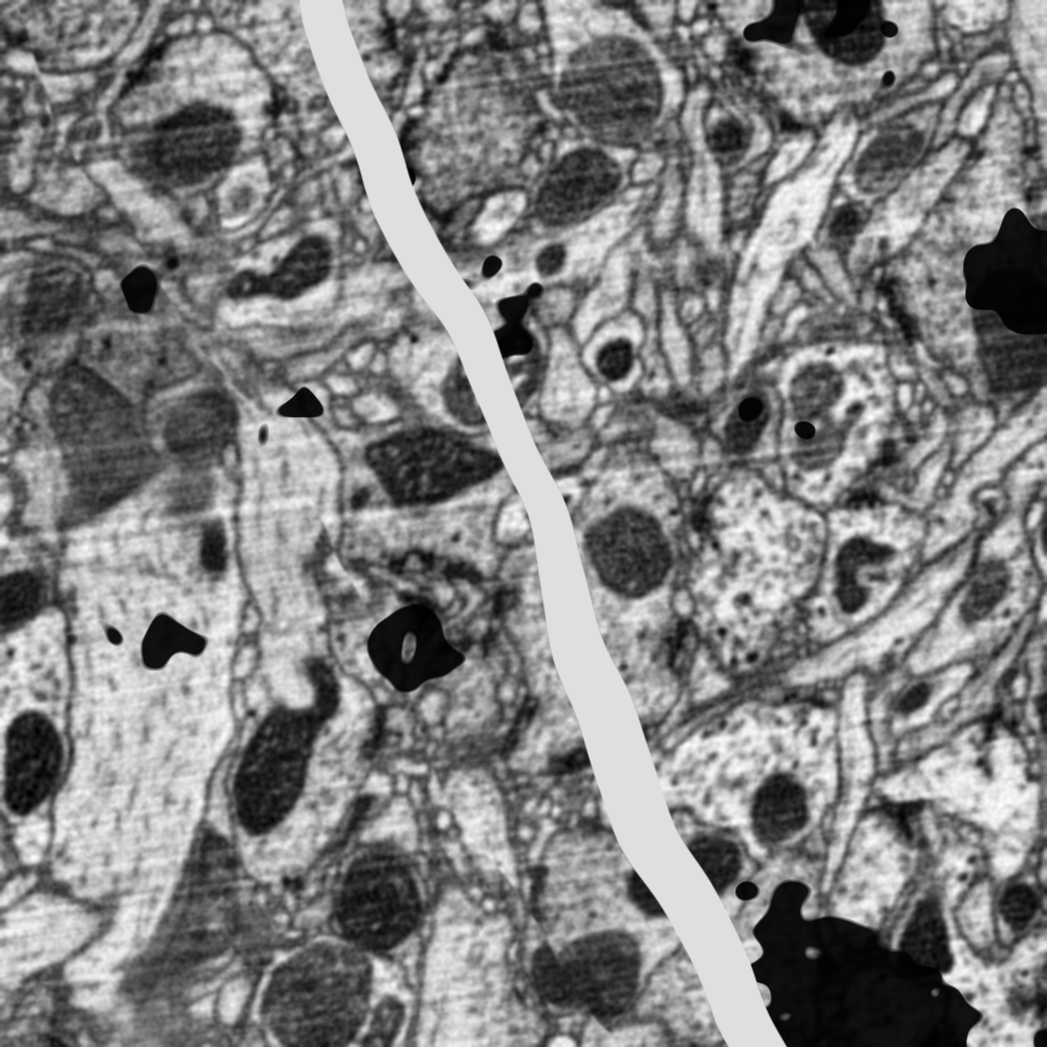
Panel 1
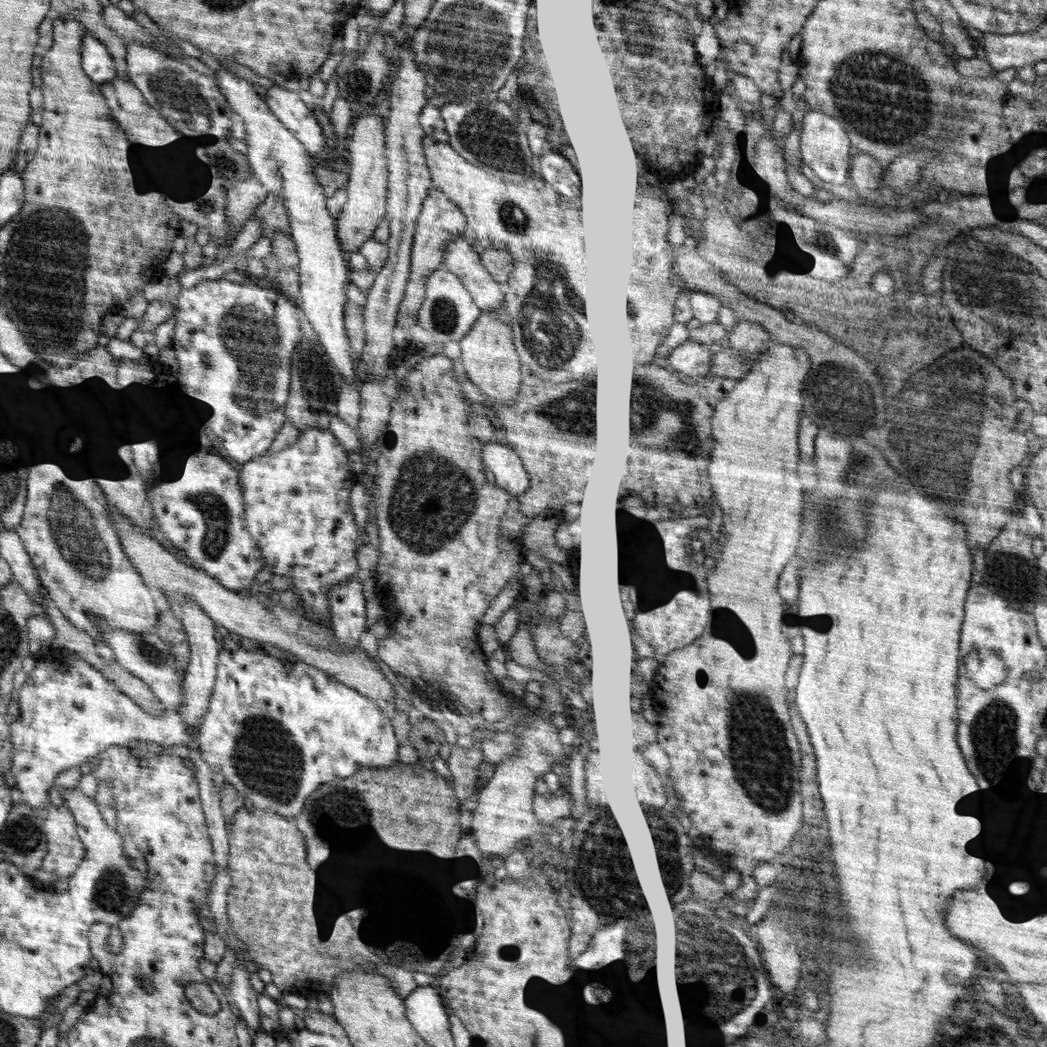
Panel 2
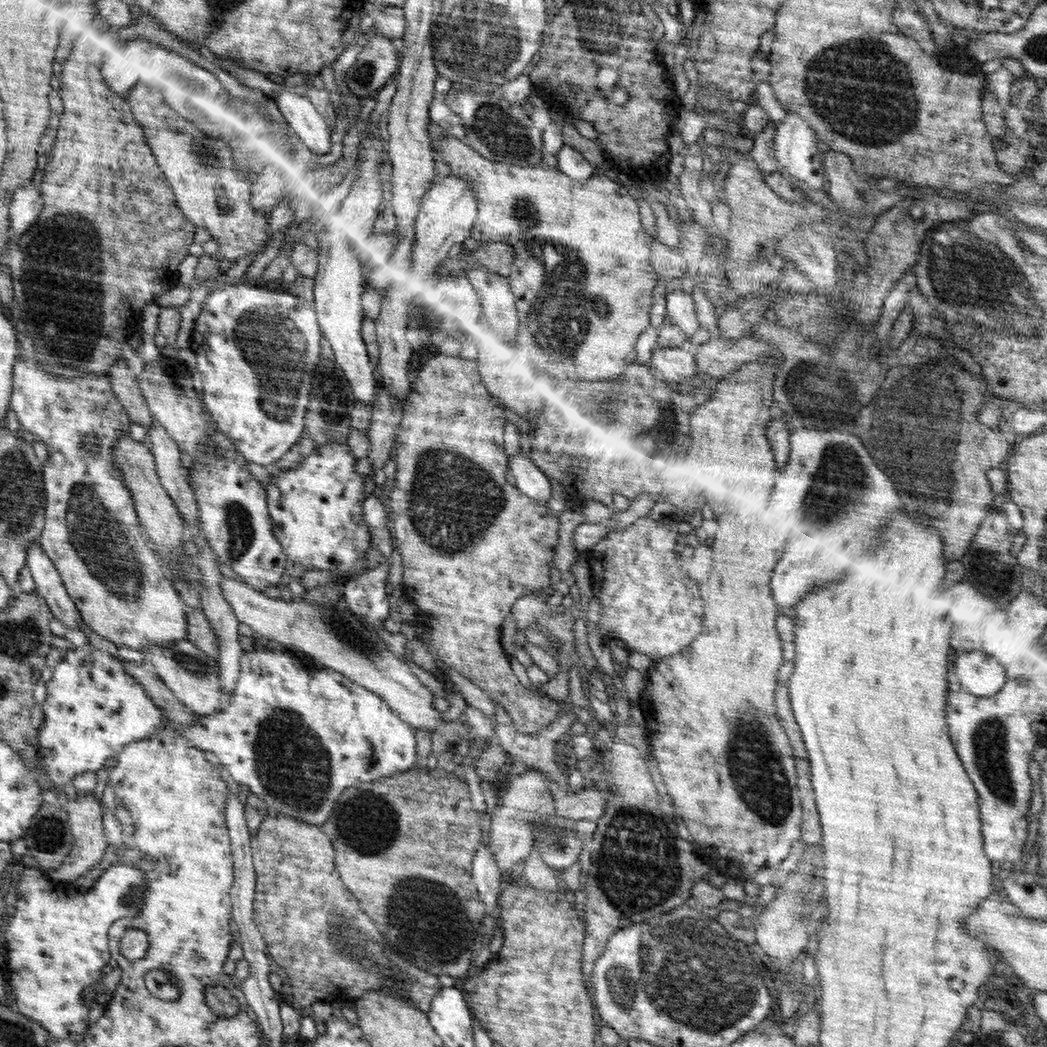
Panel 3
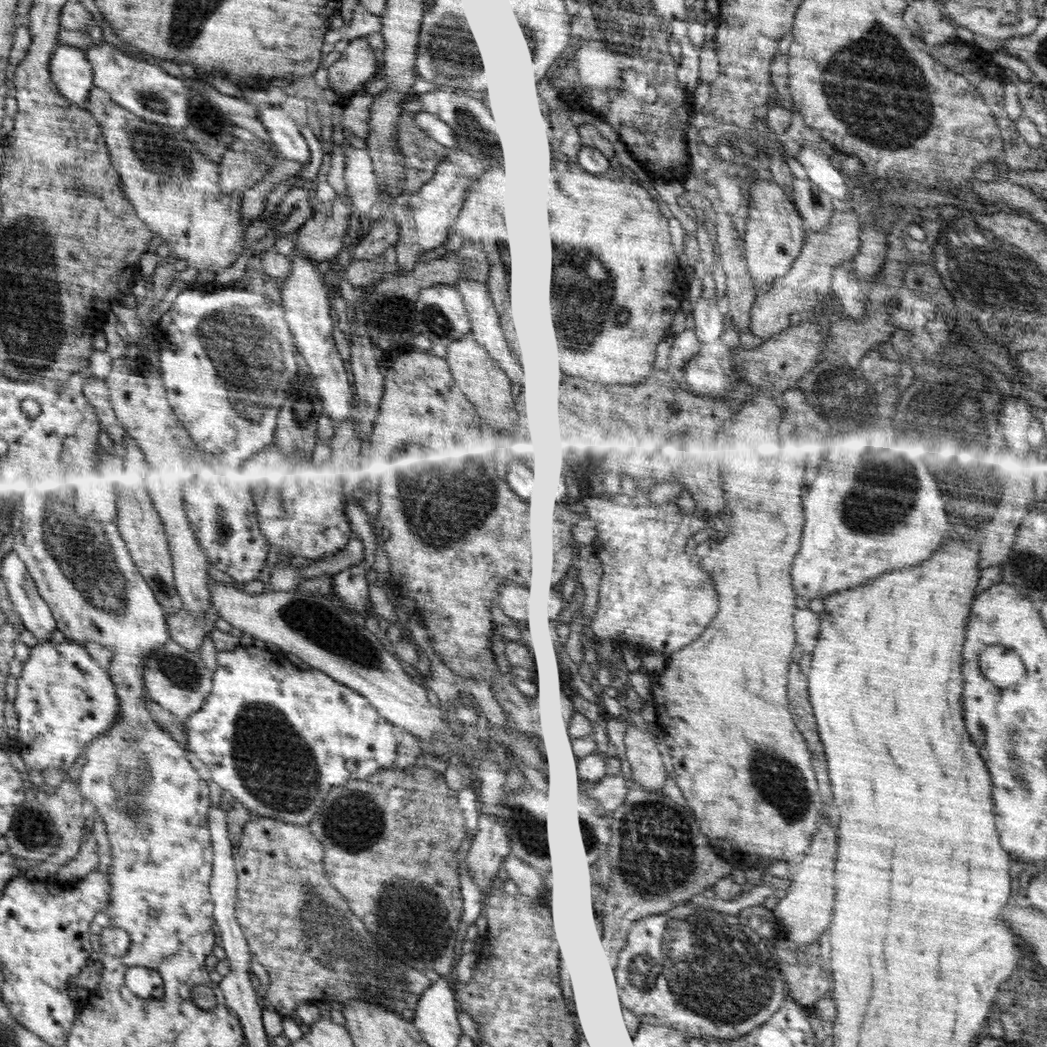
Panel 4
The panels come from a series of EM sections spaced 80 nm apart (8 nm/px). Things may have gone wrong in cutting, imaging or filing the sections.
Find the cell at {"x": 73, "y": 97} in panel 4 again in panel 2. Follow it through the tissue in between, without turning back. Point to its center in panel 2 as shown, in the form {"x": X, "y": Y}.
{"x": 96, "y": 61}

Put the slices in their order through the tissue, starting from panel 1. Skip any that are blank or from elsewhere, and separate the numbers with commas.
1, 2, 3, 4

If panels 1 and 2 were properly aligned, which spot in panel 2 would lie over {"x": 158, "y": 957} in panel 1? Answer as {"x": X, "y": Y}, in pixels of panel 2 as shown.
{"x": 862, "y": 939}

